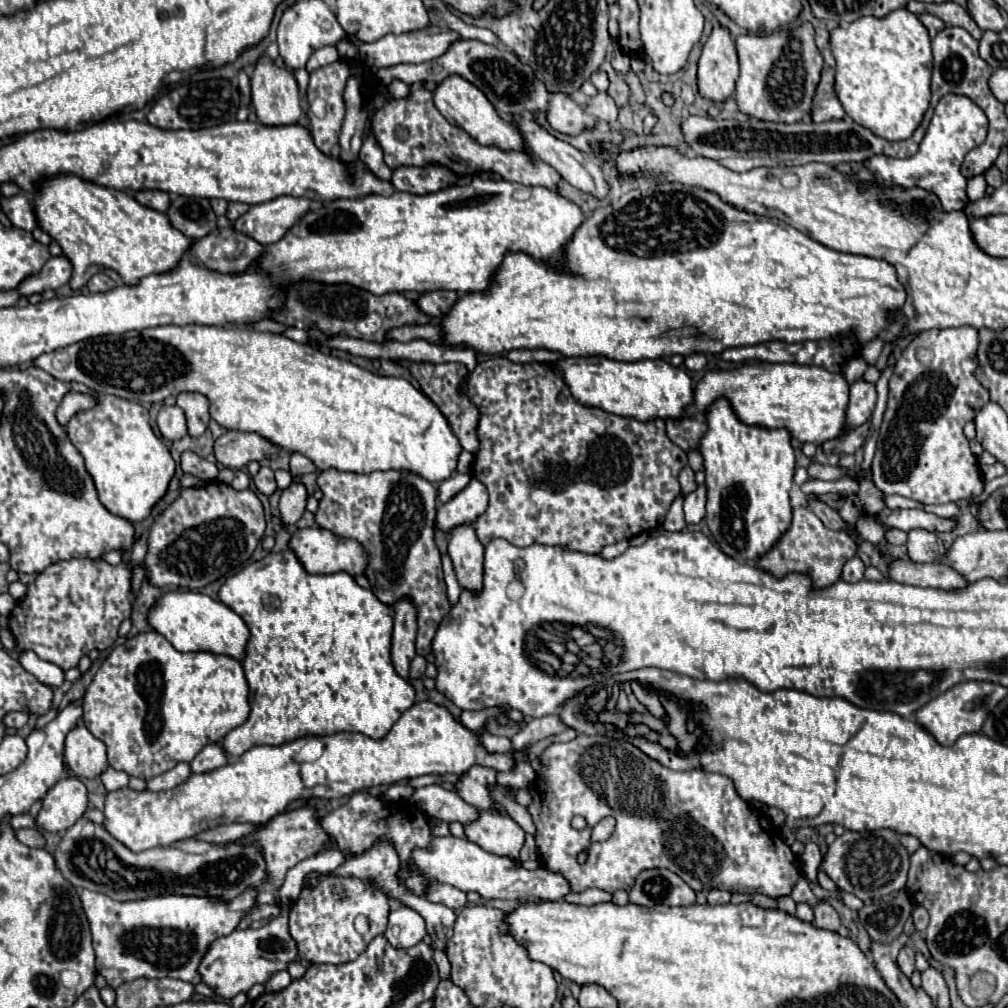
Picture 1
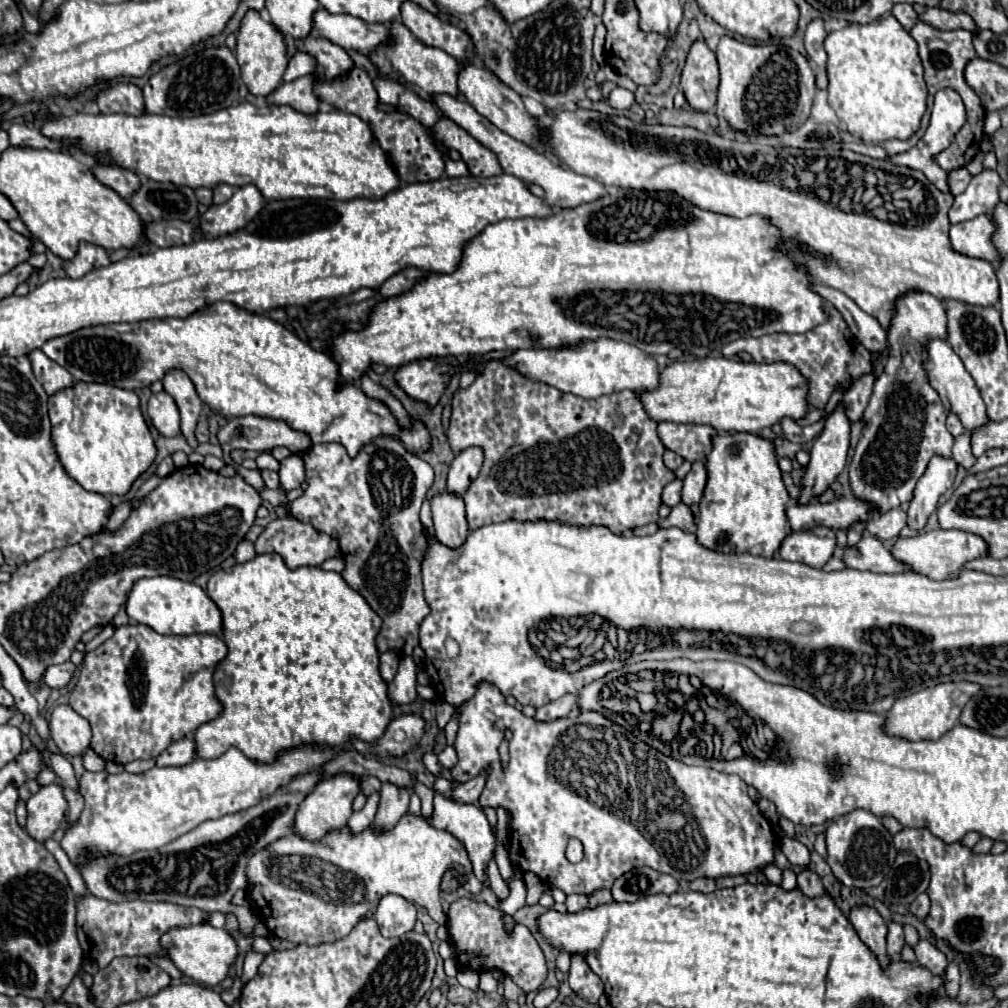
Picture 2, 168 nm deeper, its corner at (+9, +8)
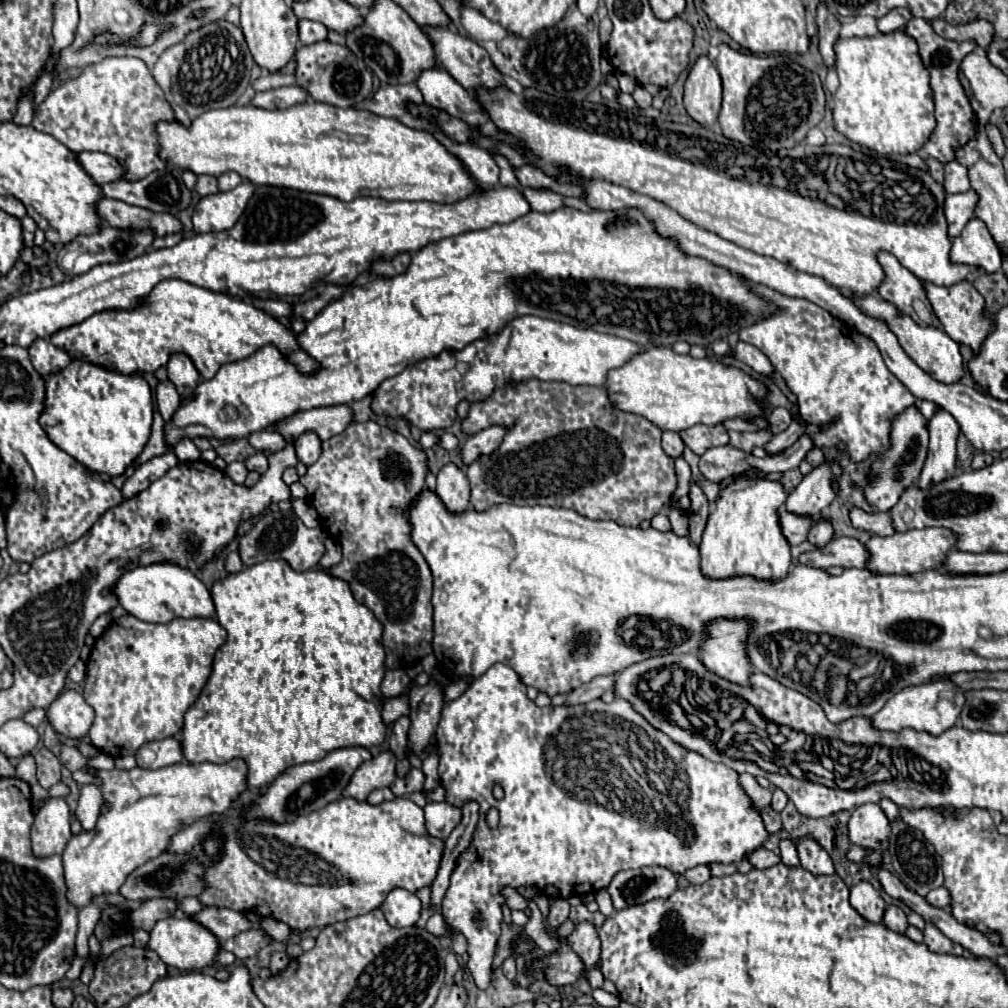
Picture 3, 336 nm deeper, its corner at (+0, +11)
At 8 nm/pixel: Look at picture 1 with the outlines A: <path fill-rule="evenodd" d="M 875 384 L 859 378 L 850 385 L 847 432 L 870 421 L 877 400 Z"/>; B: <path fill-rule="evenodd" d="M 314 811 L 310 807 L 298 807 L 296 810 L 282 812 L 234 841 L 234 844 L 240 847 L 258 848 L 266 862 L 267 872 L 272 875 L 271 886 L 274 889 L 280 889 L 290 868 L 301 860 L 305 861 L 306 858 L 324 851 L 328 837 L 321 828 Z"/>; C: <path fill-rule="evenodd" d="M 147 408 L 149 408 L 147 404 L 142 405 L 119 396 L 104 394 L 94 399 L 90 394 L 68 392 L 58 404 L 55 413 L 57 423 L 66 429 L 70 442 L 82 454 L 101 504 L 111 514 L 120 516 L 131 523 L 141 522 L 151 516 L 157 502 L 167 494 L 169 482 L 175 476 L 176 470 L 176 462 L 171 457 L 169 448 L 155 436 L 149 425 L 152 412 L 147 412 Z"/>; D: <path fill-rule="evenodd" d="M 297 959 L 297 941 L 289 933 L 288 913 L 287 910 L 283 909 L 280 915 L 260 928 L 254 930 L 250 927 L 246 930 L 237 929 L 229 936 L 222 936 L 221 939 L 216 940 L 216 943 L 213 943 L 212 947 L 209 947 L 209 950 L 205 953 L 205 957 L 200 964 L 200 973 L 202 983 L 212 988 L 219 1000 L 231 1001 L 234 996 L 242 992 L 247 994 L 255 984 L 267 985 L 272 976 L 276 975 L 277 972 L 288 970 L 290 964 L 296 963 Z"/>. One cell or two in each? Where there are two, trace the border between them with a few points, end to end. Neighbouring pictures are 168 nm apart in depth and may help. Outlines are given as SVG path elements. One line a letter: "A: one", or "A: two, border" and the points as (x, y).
A: one
B: one
C: two, border (96, 398), (96, 405), (90, 409), (79, 411), (68, 422), (66, 429)
D: one

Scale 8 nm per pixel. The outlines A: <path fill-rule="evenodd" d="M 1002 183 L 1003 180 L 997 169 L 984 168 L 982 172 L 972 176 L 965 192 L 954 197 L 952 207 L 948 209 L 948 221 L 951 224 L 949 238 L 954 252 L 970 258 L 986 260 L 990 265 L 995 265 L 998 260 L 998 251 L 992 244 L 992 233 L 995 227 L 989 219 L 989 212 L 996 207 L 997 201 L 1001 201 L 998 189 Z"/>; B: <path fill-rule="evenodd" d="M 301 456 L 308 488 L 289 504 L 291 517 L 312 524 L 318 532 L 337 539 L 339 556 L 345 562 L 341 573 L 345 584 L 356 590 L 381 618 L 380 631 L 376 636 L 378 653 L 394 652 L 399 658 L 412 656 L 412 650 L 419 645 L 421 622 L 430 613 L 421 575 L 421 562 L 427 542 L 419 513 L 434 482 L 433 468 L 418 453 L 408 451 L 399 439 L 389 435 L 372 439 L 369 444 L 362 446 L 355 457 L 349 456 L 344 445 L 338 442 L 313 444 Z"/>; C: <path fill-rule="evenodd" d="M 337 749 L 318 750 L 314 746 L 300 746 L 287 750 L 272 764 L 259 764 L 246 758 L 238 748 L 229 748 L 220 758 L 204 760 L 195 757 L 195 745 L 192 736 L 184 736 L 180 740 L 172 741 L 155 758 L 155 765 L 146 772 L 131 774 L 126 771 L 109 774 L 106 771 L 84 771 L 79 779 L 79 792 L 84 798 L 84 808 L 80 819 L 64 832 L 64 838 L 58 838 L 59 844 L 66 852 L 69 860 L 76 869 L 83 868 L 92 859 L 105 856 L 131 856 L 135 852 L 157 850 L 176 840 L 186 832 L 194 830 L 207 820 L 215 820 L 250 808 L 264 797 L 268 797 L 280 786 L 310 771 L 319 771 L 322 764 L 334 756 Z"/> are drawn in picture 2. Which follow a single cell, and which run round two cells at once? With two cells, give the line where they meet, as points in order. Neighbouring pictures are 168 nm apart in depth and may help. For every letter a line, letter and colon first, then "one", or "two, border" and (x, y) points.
A: two, border (988, 215), (982, 213), (951, 225)
B: one
C: two, border (194, 756), (188, 763), (183, 765), (155, 765)

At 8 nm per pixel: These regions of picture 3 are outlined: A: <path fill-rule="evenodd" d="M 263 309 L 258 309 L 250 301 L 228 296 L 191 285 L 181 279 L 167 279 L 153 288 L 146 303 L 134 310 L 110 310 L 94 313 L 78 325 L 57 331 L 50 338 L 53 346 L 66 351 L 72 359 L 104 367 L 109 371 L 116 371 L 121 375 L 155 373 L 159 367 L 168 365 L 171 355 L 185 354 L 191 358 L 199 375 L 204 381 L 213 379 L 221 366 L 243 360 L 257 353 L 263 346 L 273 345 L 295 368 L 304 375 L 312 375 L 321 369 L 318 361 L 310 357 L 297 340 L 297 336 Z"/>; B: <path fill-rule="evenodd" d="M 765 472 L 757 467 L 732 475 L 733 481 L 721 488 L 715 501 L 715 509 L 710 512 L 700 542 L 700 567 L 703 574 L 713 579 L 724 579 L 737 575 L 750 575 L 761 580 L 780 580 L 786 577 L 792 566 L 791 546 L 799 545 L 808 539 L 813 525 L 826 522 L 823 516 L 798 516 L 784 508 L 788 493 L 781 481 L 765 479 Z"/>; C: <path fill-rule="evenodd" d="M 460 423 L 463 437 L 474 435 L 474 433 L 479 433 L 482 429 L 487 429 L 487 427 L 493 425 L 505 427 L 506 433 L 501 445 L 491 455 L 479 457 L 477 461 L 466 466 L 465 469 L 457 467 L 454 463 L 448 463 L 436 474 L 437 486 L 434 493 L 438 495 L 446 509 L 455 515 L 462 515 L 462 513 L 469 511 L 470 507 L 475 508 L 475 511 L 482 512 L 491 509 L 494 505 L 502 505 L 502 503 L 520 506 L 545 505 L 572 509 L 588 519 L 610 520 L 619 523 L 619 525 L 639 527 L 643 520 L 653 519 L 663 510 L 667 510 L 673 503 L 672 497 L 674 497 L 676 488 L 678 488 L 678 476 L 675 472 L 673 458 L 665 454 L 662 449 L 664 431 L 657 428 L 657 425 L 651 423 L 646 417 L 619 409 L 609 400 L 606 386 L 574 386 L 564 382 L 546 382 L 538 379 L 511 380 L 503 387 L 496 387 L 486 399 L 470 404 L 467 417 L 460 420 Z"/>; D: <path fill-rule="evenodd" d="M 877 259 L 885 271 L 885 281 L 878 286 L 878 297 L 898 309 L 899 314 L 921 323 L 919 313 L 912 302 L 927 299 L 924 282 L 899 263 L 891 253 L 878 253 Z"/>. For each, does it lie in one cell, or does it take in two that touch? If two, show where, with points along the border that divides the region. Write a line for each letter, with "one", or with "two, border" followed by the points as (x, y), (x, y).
A: one
B: two, border (783, 507), (778, 511), (778, 519), (782, 534), (790, 546)
C: two, border (465, 469), (464, 471), (469, 483), (469, 504), (471, 506)
D: one

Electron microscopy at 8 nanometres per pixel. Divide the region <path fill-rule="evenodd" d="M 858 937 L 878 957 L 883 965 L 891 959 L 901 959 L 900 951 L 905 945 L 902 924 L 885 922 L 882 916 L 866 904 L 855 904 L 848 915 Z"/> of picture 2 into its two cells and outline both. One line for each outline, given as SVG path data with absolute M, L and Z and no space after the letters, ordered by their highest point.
M866 904L852 906L848 917L860 940L878 957L881 964L888 965L891 957L887 951L887 922Z
M895 921L887 922L887 951L891 959L901 959L900 951L905 945L905 936L902 924Z

